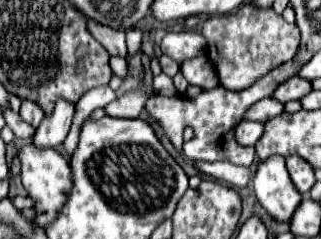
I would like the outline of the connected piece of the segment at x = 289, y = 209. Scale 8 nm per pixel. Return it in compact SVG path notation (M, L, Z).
M271 157L267 161L259 161L253 187L263 209L277 223L289 223L295 209L303 201L303 195L295 189L285 169L283 157Z

